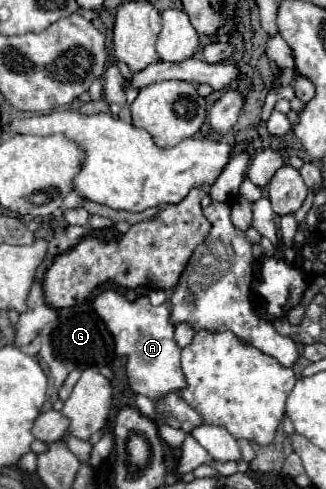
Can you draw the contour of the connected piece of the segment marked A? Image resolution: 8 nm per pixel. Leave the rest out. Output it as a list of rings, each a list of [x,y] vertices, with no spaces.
[[[106,290],[94,298],[94,310],[112,332],[116,354],[128,358],[126,374],[130,388],[136,394],[156,400],[158,396],[166,392],[176,392],[178,388],[182,388],[182,384],[186,384],[180,368],[180,348],[174,344],[174,326],[164,304],[152,306],[146,296],[128,302],[120,292]]]

